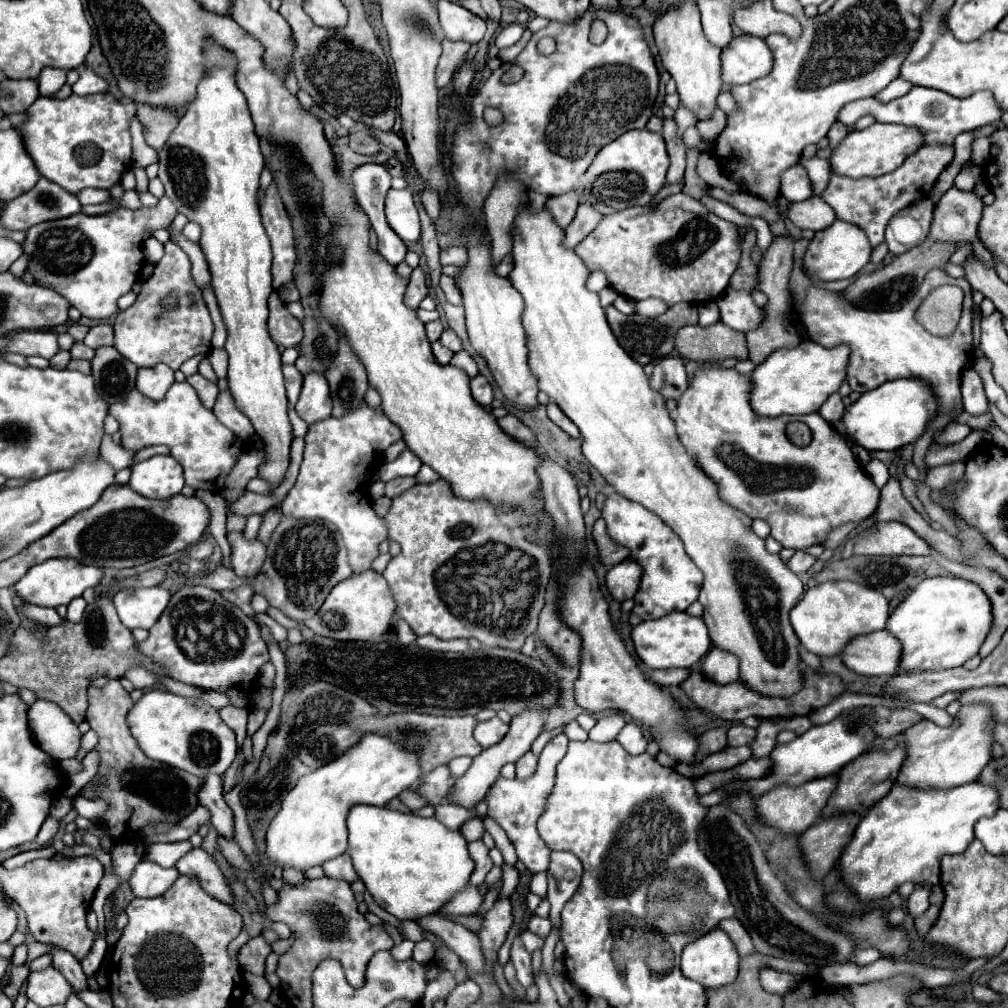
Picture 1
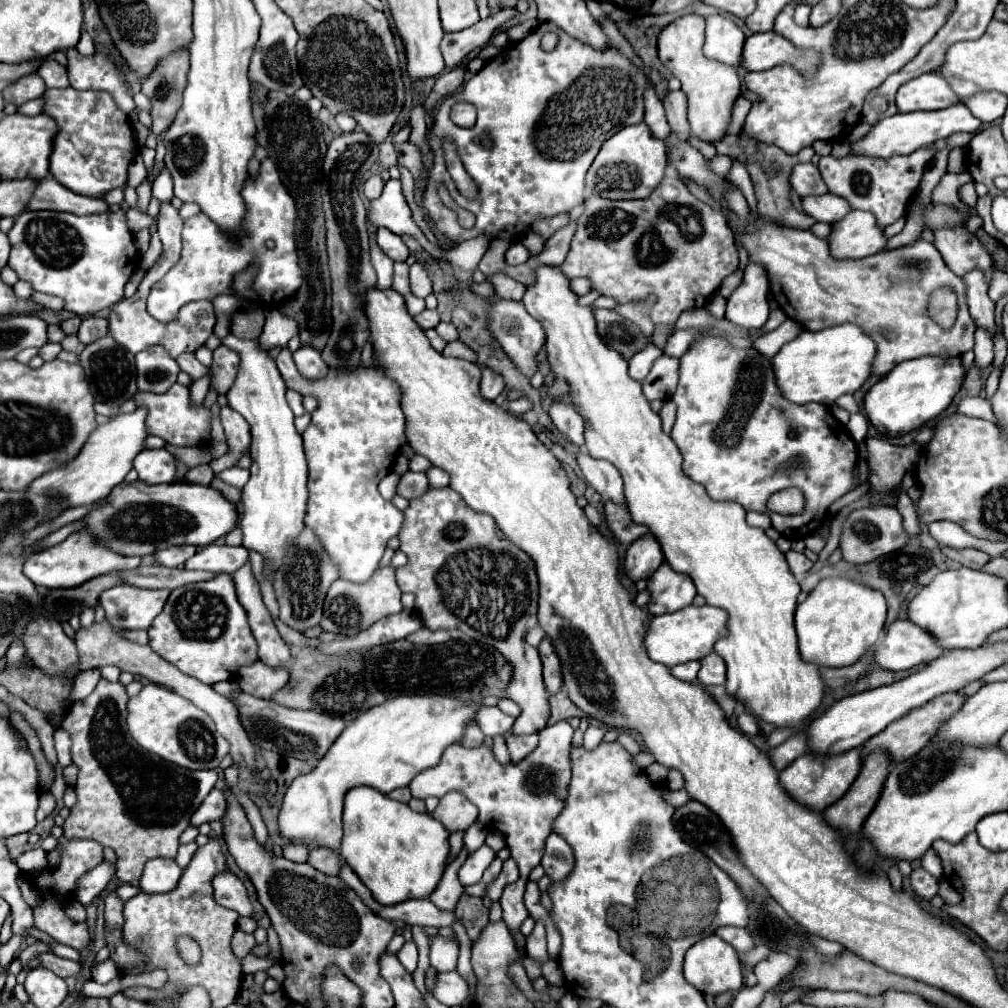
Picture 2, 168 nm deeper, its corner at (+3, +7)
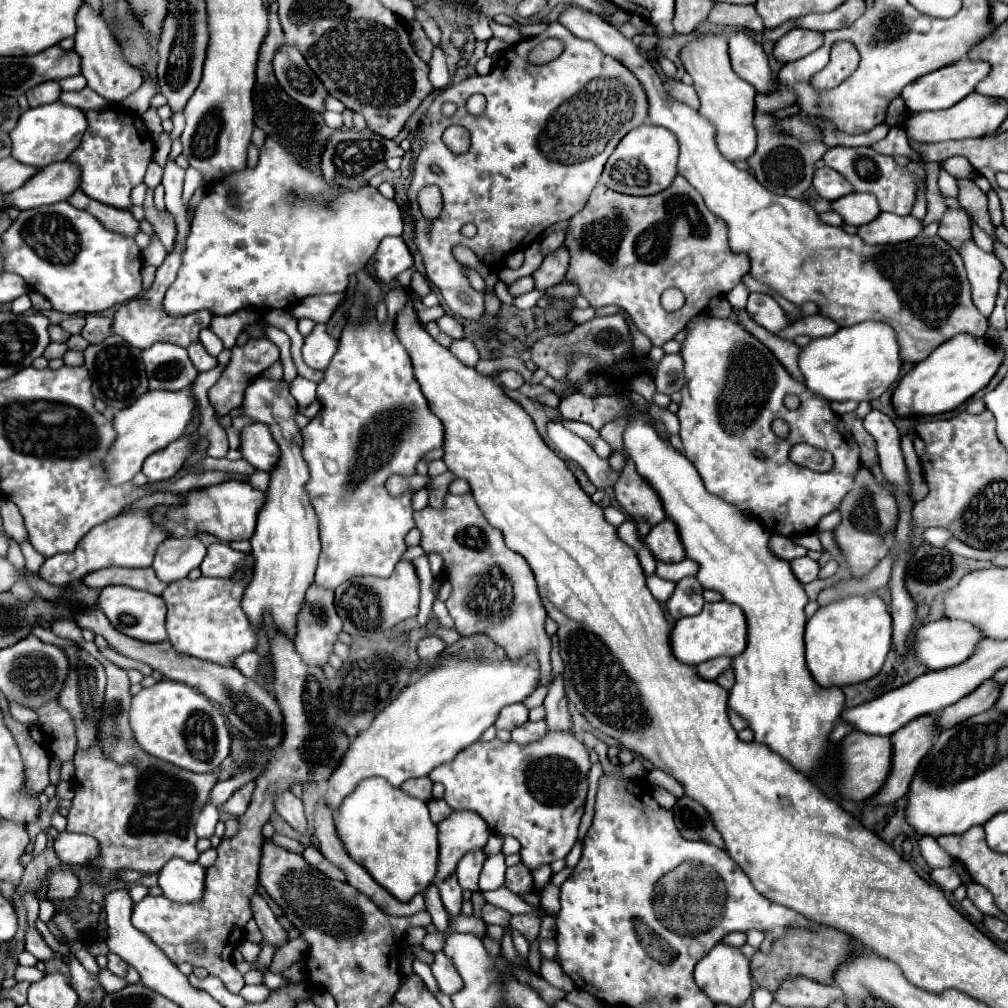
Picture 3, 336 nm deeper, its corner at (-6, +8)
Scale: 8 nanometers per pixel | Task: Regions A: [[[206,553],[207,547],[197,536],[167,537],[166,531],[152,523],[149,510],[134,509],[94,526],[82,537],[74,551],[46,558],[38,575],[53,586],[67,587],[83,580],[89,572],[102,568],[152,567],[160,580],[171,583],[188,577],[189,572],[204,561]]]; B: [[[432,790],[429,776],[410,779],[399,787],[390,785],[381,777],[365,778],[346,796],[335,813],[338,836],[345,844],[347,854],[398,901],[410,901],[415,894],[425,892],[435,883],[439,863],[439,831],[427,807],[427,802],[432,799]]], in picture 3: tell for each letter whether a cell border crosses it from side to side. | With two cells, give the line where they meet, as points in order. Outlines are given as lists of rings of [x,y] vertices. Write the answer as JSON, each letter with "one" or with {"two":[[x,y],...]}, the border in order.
{"A":{"two":[[167,537],[155,550],[151,566]]},"B":{"two":[[399,787],[406,793],[417,796],[426,802]]}}

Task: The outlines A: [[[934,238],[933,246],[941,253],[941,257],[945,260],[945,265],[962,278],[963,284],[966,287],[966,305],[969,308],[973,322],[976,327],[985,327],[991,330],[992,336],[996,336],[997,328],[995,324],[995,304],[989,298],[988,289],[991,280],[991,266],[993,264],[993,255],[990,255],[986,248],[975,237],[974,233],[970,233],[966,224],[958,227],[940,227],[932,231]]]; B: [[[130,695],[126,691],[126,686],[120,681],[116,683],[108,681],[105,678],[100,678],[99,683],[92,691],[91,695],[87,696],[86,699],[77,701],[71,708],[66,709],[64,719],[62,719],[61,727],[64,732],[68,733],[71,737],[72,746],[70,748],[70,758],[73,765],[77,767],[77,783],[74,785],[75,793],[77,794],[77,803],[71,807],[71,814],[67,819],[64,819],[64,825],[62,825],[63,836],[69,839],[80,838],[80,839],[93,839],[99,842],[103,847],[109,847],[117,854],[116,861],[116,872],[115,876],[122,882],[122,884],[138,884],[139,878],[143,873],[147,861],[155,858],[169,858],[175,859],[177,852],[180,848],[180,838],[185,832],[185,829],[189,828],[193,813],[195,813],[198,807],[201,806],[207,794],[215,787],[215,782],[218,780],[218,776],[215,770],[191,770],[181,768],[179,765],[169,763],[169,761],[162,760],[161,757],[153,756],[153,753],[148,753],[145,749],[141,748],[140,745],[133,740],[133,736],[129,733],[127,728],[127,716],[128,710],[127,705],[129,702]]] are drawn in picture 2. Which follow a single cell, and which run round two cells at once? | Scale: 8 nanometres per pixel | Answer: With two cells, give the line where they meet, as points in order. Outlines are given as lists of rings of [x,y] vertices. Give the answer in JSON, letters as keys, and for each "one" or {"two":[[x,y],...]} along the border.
{"A":{"two":[[961,277],[969,269],[980,268],[984,272],[987,282]]},"B":"one"}

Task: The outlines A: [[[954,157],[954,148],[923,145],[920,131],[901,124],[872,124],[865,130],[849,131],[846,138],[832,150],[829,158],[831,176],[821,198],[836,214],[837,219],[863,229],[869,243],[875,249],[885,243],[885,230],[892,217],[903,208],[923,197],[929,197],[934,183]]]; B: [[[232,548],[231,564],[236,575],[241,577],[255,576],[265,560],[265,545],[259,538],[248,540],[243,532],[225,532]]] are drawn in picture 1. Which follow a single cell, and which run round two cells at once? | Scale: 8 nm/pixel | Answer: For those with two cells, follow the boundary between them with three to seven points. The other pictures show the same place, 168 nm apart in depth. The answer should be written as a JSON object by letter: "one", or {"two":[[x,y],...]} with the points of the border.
{"A":{"two":[[922,146],[911,152],[893,170],[881,175],[855,178],[831,173]]},"B":"one"}

